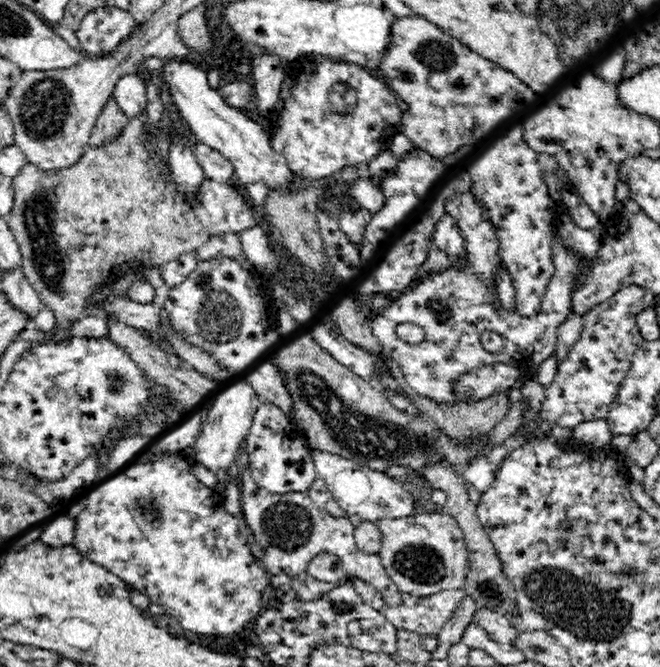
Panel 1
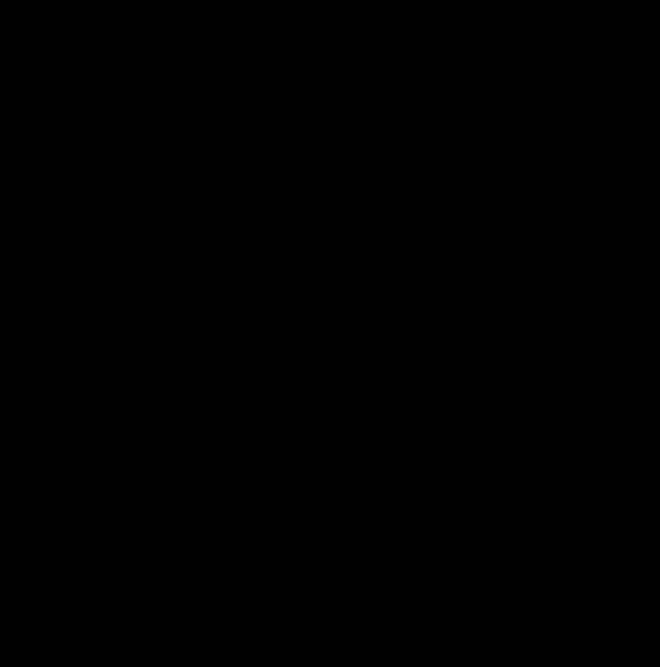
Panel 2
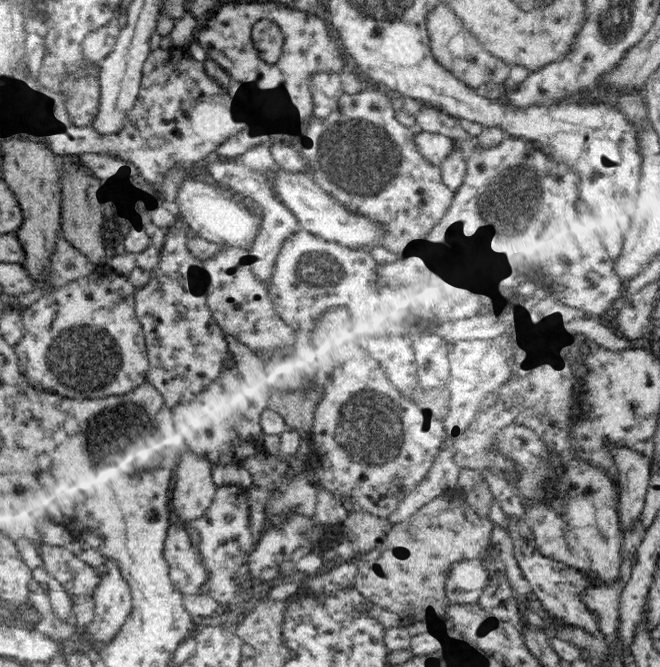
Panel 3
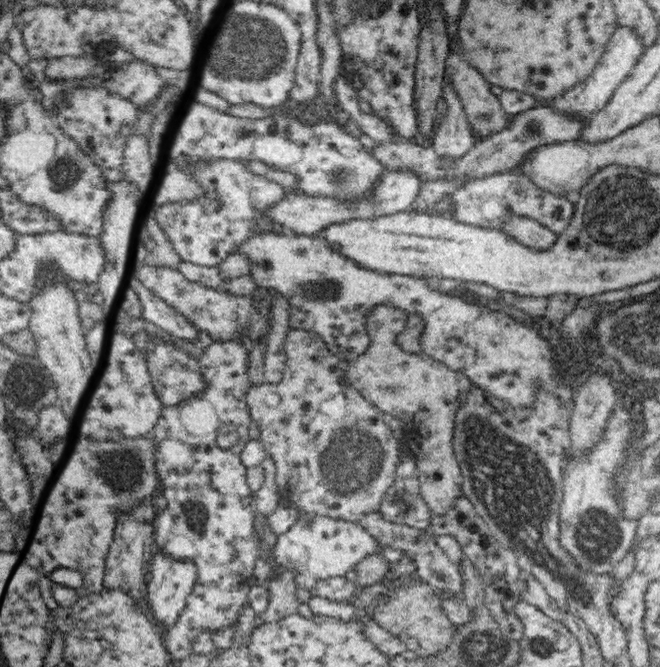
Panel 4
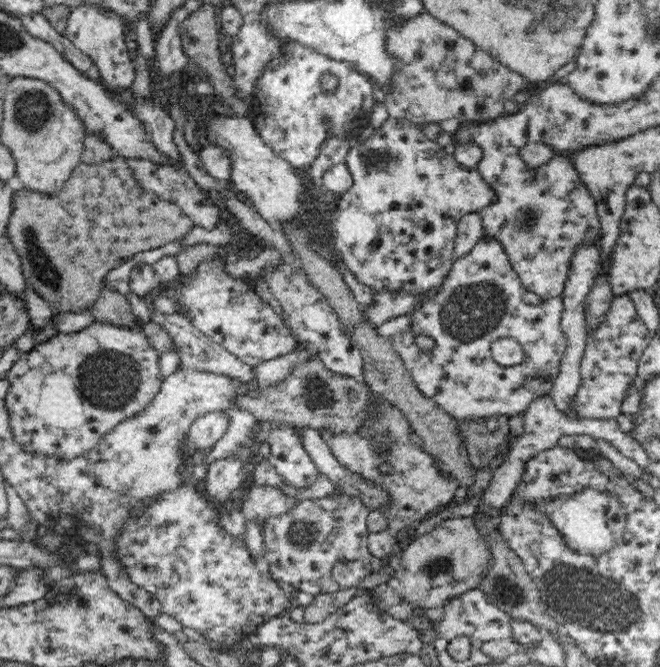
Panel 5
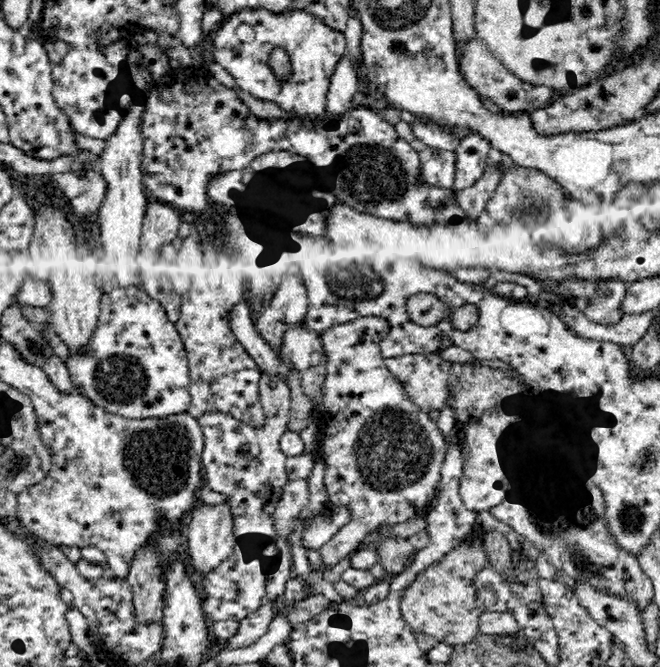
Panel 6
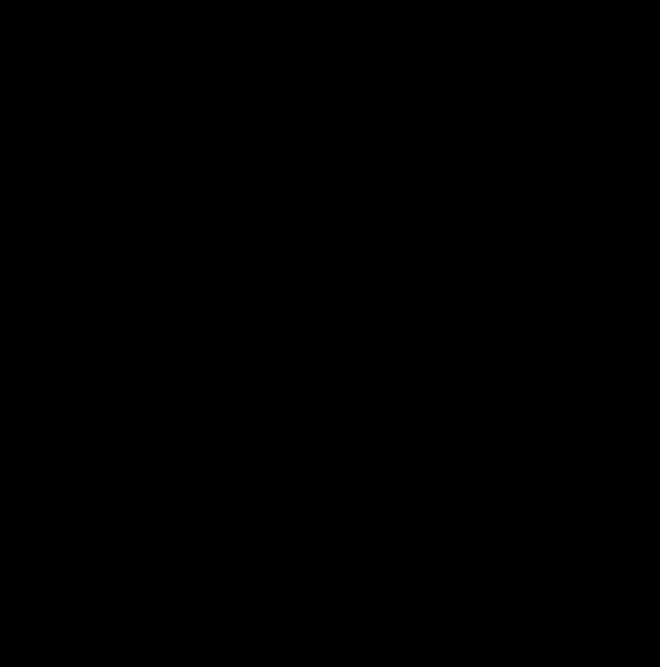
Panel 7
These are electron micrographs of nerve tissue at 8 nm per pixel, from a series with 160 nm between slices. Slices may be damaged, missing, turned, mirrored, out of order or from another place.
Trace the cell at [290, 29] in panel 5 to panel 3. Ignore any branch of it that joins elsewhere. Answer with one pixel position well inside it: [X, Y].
[380, 1]

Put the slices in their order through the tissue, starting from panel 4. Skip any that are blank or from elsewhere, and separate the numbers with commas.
4, 6, 3, 5, 1

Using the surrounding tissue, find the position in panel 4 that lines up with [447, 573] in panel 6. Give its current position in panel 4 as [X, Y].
[415, 582]

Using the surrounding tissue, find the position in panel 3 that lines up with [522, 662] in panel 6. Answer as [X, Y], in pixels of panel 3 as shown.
[496, 642]

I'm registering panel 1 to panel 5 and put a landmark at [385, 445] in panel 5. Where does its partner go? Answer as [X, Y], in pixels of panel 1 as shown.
[374, 439]

